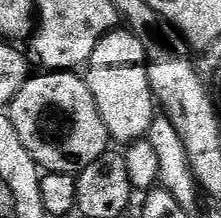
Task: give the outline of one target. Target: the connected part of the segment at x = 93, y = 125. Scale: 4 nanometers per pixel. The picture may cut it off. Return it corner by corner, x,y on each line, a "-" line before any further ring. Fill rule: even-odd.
57,70
40,74
38,78
31,77
22,91
22,102
40,114
41,124
56,137
56,142
45,148
44,155
39,155
39,165
57,174
79,175
81,170
90,168
90,164
109,153
110,135
104,117
91,88
79,73

